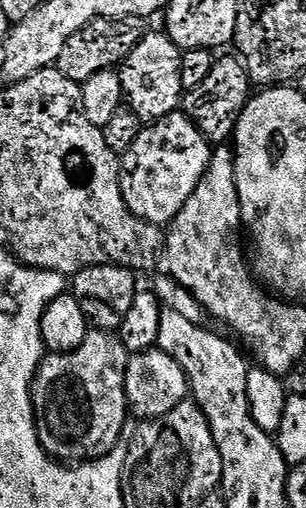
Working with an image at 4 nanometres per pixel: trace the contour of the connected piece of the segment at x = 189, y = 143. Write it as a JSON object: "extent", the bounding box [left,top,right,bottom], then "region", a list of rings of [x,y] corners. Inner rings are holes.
{"extent":[119,111,211,226],"region":[[[176,111],[140,128],[121,157],[119,186],[135,217],[151,225],[166,226],[175,220],[207,170],[211,147],[195,123]]]}

